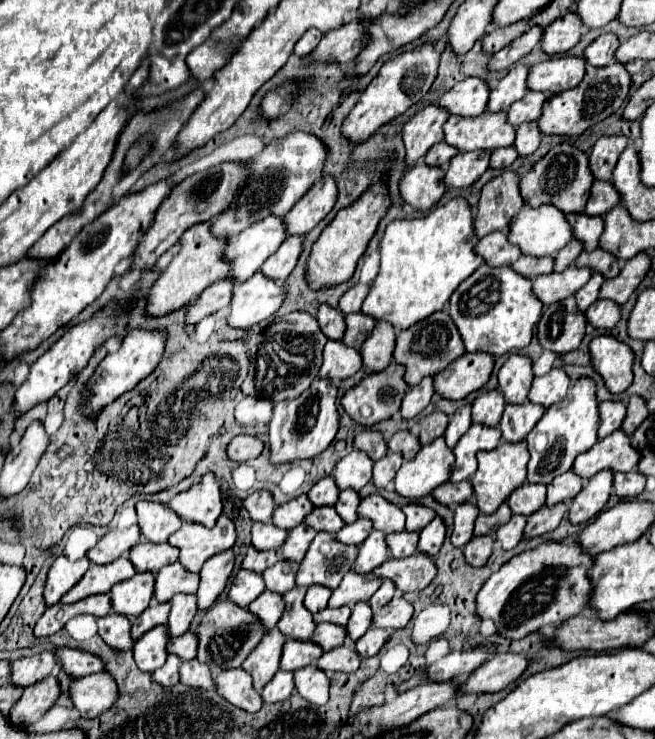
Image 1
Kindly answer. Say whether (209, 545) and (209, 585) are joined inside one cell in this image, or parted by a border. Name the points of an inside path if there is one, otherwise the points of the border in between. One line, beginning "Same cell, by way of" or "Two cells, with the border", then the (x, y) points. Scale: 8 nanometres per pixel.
Two cells, with the border (199, 573), (199, 571), (202, 569), (202, 566), (205, 565), (205, 563), (209, 561), (210, 558), (213, 558), (216, 554), (232, 549)

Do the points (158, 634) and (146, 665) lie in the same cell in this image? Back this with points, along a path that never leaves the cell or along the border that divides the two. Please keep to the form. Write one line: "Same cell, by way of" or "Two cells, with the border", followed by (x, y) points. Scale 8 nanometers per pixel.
Same cell, by way of (144, 651)

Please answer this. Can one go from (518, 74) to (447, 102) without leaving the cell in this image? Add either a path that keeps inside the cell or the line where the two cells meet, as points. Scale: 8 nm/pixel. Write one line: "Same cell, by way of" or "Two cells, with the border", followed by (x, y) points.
Two cells, with the border (486, 111), (486, 106), (488, 105), (491, 88)

